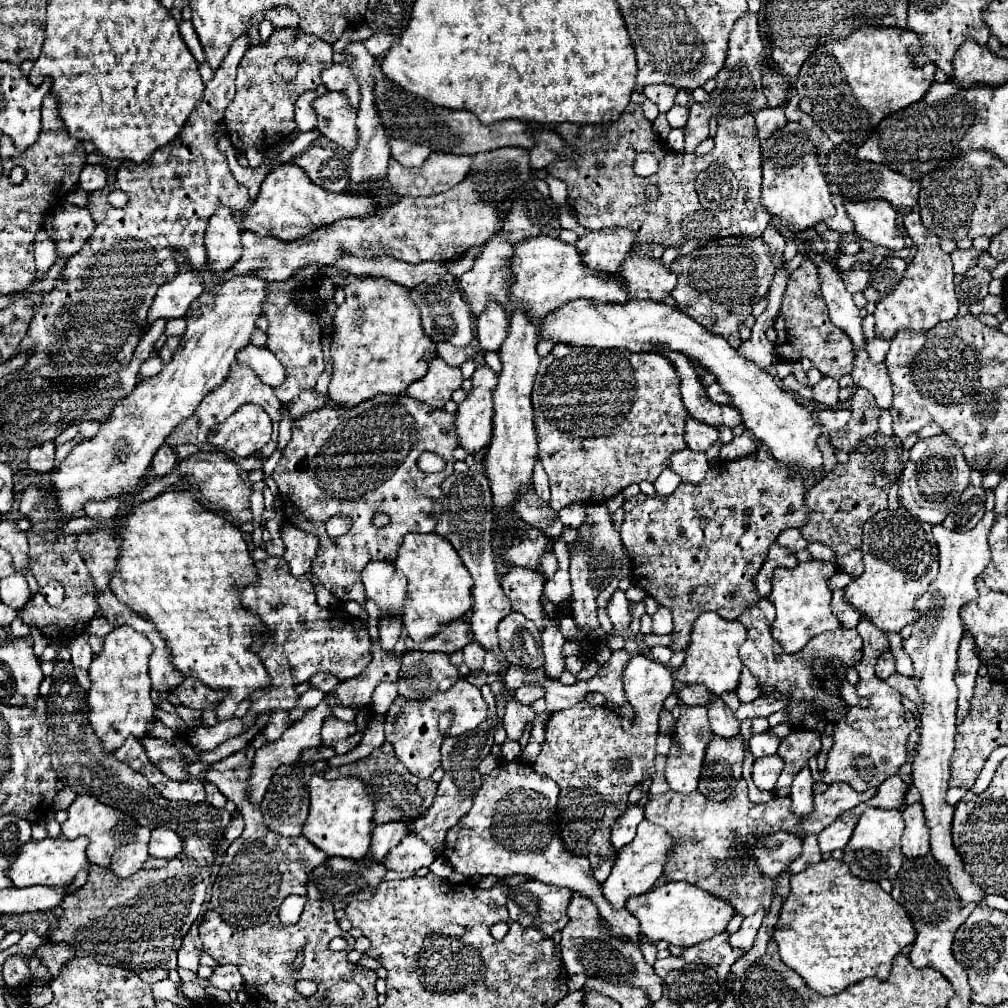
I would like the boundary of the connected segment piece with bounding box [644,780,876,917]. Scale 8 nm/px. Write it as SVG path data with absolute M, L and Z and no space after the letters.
M740 780L732 796L722 802L708 800L700 790L694 790L690 794L674 790L652 794L650 802L644 808L644 814L650 822L662 824L676 840L674 854L664 868L670 880L682 880L702 888L704 892L712 892L712 896L718 896L720 900L732 904L736 914L749 917L751 915L746 914L758 912L760 908L764 908L768 914L770 904L776 896L776 878L770 880L768 876L762 876L762 872L754 872L754 864L746 864L746 856L750 854L748 842L752 842L754 836L768 836L770 832L780 830L791 832L802 839L810 834L820 834L832 818L858 806L860 802L870 800L874 794L876 790L858 794L848 784L834 782L828 792L814 796L814 812L806 816L806 820L798 820L794 812L790 812L790 798L774 796L766 804L754 804L748 800L746 782Z

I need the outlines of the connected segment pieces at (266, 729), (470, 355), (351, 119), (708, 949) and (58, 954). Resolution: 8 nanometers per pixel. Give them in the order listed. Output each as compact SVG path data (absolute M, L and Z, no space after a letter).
M270 712L270 718L266 722L266 726L262 726L262 734L266 736L266 740L276 740L278 736L282 736L282 732L286 732L288 728L288 712Z
M438 342L436 344L436 354L448 364L448 366L454 366L454 368L460 368L466 360L474 360L476 358L476 350L472 346L464 346L464 348L458 348L450 342Z
M326 92L314 100L314 110L318 114L318 128L326 138L348 152L358 146L356 110L350 108L350 102L342 92Z
M724 932L714 936L712 940L702 942L702 944L684 948L684 954L682 954L682 958L686 962L706 964L706 966L714 968L718 974L722 974L720 982L722 982L722 988L726 992L730 992L730 984L726 982L724 976L730 972L734 960L738 960L738 956L742 956L742 950L740 948L732 948L728 944L728 934L724 934Z
M44 942L42 946L38 946L36 954L42 960L42 964L48 966L50 974L58 976L60 968L70 960L70 956L74 956L74 950L70 950L68 944L48 944L48 942Z

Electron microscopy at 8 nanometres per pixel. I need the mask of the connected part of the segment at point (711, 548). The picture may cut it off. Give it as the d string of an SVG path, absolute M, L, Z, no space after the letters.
M760 446L756 452L744 458L730 462L718 460L700 484L680 482L680 486L670 496L646 496L640 492L624 502L624 522L620 534L632 556L632 580L648 596L654 596L662 606L672 610L674 644L670 650L686 650L692 622L700 612L714 610L726 620L736 620L744 608L758 602L752 580L766 560L770 544L782 530L802 528L808 520L804 492L804 480L784 464L778 464L778 460L774 460L774 456L770 456L766 448Z

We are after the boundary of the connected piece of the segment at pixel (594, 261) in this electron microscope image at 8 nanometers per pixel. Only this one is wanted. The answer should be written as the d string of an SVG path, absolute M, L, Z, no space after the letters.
M598 230L578 238L576 248L588 268L616 274L624 260L634 252L636 236L630 230Z

